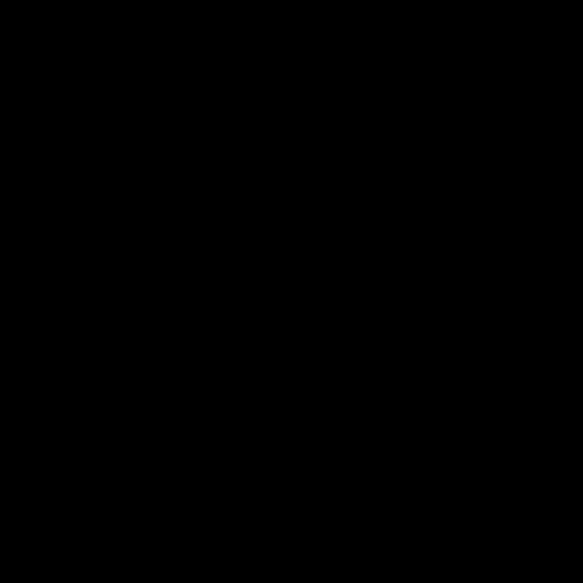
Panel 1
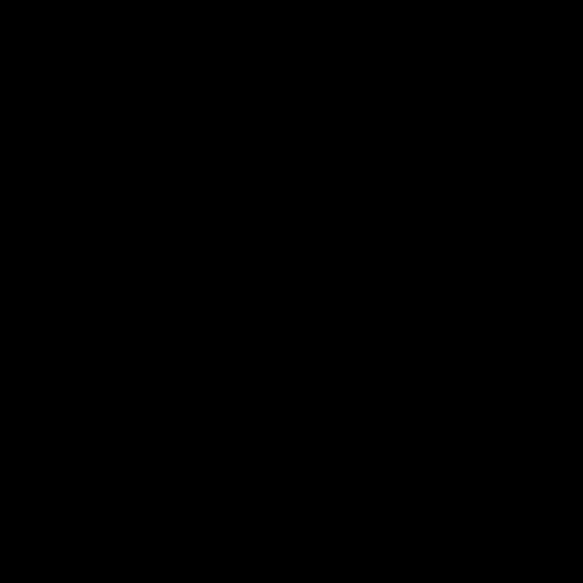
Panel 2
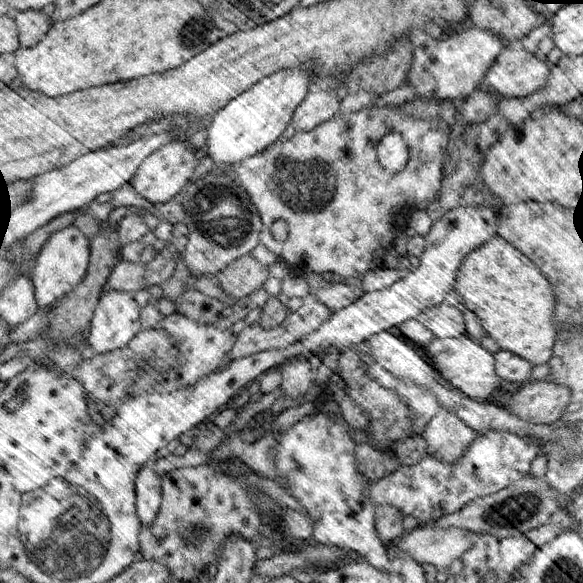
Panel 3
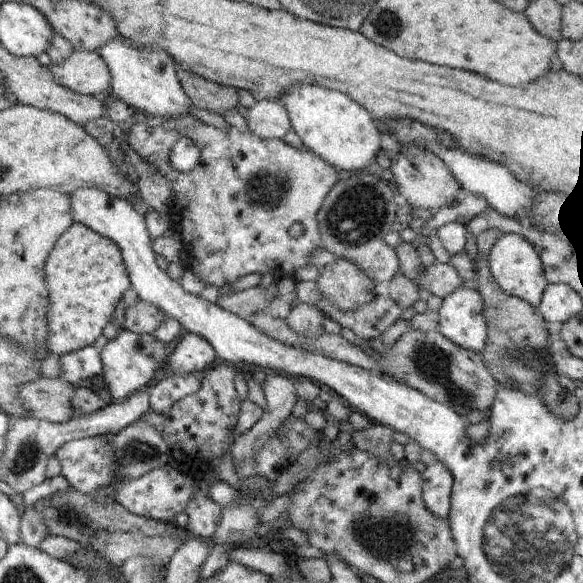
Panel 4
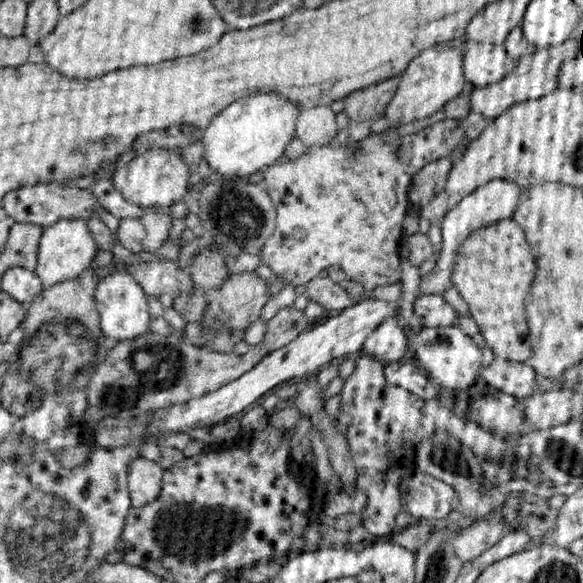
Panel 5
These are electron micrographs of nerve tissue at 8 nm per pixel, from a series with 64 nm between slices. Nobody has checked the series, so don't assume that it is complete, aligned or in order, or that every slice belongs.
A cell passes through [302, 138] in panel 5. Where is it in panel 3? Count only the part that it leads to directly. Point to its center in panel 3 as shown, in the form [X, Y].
[318, 108]

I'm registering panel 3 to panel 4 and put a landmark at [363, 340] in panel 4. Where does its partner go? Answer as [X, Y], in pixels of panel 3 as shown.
[218, 339]

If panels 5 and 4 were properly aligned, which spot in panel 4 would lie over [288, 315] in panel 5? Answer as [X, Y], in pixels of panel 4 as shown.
[304, 315]

